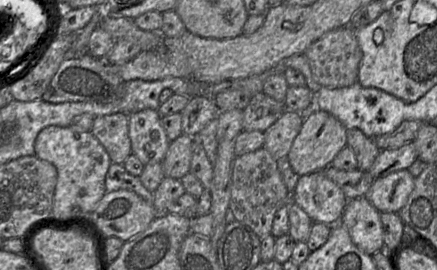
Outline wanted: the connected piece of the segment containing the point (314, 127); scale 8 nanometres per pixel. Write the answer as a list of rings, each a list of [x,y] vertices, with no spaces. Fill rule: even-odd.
[[[313,107],[305,114],[302,128],[294,139],[287,158],[293,171],[301,177],[331,166],[335,156],[346,146],[346,127],[333,115]]]

